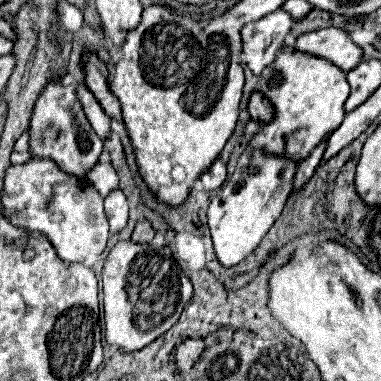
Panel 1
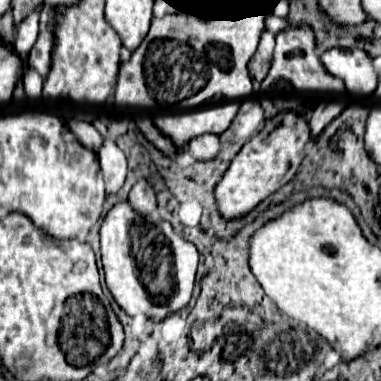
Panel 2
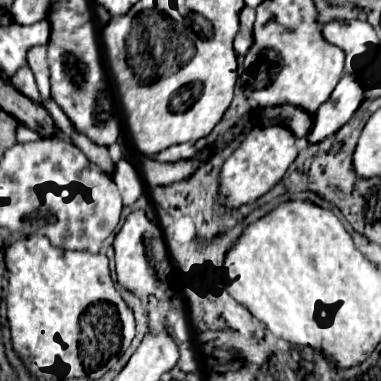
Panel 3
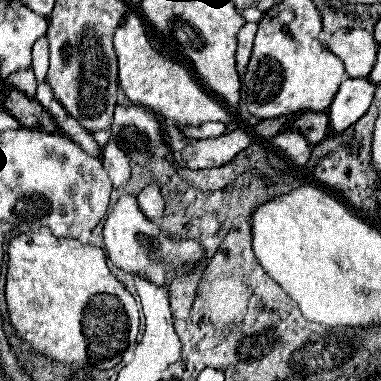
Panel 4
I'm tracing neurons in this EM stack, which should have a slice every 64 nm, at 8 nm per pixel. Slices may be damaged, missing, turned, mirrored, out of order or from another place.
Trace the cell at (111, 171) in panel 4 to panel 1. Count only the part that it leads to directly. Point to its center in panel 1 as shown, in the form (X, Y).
(116, 205)

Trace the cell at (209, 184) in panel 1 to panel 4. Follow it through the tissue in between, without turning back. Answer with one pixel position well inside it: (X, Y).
(207, 131)

